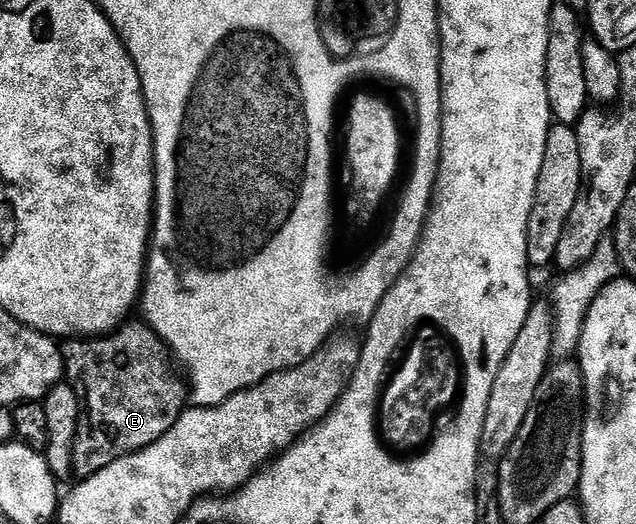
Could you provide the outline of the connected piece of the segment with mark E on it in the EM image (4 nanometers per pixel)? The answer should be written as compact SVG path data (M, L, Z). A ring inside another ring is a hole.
M125 321L111 334L87 340L68 340L62 346L66 378L80 401L80 423L76 429L76 442L72 445L72 461L81 479L97 474L115 458L132 454L135 450L145 450L157 442L176 423L186 406L186 386L180 383L179 376L172 371L173 359L163 337L147 322L132 321Z

